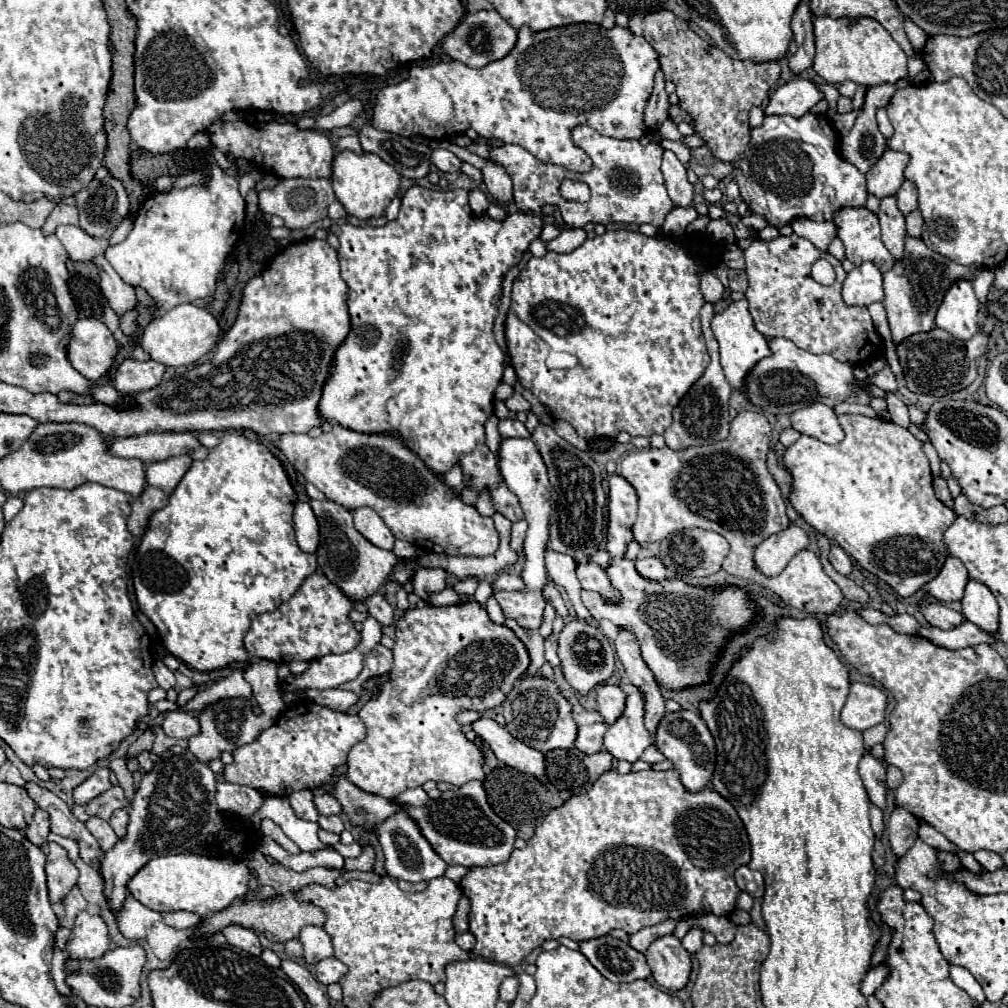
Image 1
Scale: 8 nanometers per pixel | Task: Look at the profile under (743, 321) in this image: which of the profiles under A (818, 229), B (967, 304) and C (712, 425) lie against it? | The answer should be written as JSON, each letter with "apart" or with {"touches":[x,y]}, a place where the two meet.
{"A":"apart","B":"apart","C":{"touches":[719,353]}}

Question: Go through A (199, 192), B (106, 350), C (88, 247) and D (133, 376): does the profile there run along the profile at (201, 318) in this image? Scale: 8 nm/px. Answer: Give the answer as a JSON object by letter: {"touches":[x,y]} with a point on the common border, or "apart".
{"A":{"touches":[171,309]},"B":"apart","C":"apart","D":{"touches":[159,362]}}

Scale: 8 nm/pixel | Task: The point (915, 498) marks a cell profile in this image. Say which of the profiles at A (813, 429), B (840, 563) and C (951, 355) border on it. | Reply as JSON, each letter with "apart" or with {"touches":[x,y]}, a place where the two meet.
{"A":{"touches":[829,443]},"B":{"touches":[844,551]},"C":"apart"}

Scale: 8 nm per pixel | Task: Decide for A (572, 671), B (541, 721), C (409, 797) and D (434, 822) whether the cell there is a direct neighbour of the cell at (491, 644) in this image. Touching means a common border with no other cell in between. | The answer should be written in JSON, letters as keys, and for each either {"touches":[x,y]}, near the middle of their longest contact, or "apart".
{"A":"apart","B":{"touches":[511,689]},"C":{"touches":[409,789]},"D":{"touches":[471,781]}}

